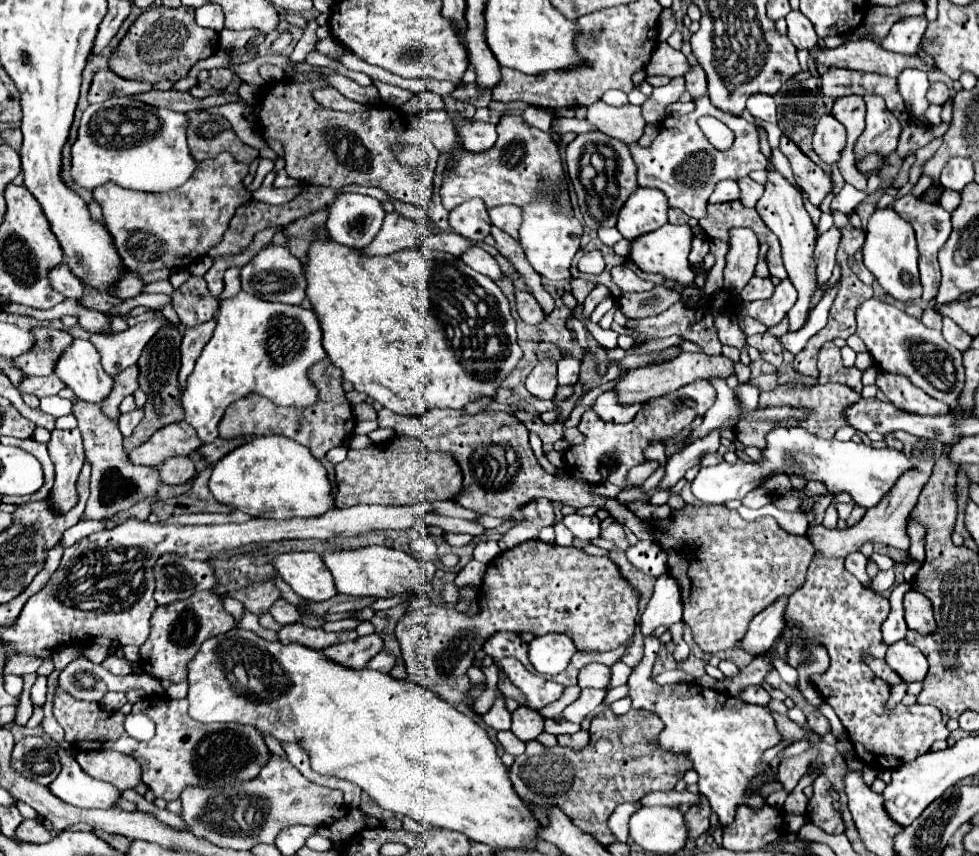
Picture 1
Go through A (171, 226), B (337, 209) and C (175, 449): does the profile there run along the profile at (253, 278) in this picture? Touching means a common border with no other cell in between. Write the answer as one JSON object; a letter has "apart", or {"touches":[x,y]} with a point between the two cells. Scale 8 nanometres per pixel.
{"A":"apart","B":"apart","C":"apart"}

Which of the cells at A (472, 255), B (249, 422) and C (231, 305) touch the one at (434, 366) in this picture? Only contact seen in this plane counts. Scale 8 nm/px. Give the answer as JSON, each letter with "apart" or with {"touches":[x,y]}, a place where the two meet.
{"A":{"touches":[476,270]},"B":{"touches":[335,366]},"C":{"touches":[321,330]}}

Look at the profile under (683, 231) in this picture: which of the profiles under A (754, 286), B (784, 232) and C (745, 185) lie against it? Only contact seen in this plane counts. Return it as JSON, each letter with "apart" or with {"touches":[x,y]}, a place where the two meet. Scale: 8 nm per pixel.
{"A":"apart","B":"apart","C":"apart"}

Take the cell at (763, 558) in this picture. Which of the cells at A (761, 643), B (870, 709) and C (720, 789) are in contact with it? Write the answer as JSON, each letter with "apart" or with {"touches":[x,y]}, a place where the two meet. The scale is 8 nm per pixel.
{"A":{"touches":[760,612]},"B":{"touches":[806,577]},"C":{"touches":[679,592]}}

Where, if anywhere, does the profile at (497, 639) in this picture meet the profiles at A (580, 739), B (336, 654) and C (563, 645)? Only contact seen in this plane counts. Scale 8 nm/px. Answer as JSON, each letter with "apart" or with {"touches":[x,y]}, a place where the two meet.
{"A":"apart","B":"apart","C":{"touches":[529,659]}}

